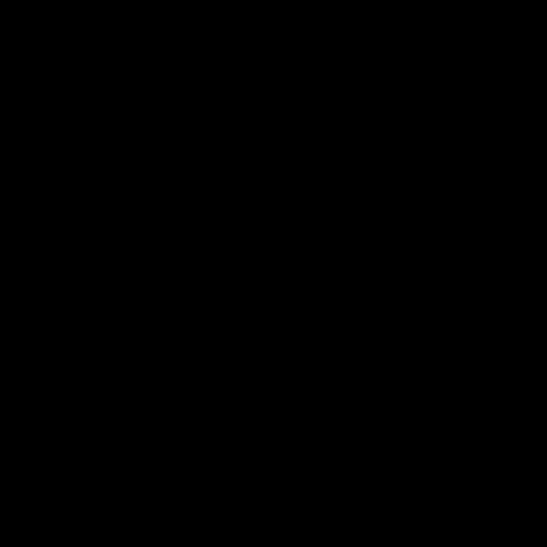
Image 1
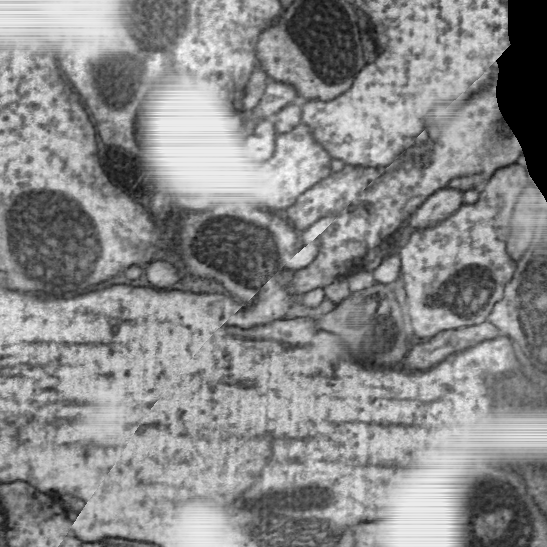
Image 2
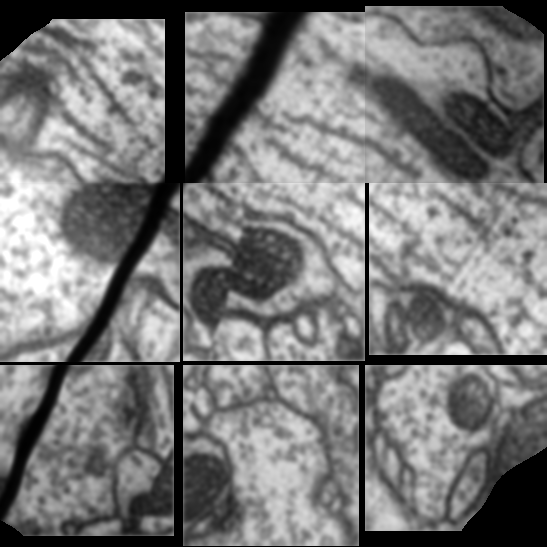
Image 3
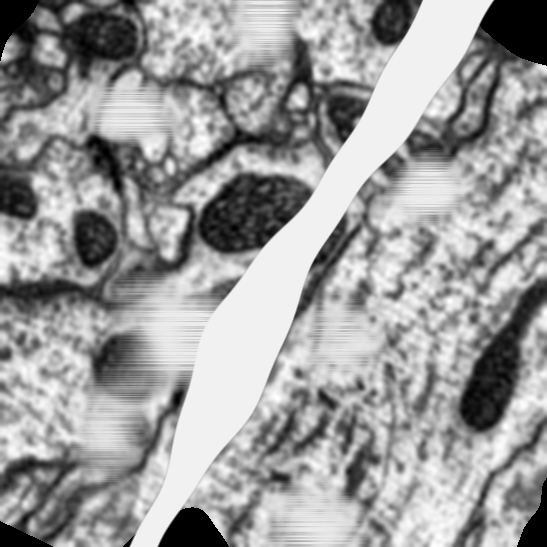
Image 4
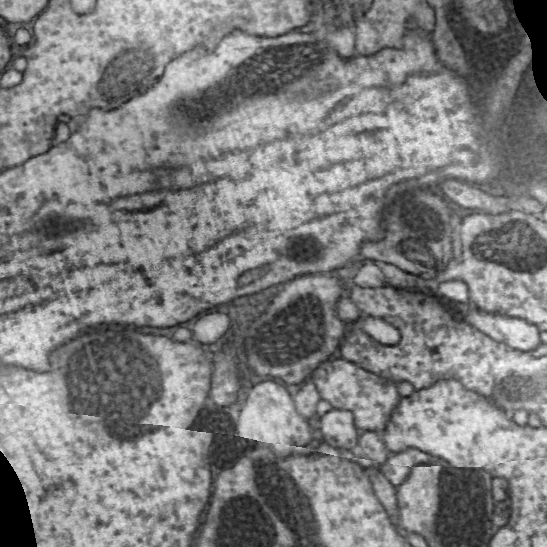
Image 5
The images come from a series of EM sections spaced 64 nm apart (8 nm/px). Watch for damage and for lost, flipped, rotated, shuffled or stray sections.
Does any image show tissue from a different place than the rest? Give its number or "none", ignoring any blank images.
none

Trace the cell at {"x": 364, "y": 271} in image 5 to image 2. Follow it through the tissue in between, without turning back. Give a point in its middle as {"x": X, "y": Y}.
{"x": 312, "y": 299}

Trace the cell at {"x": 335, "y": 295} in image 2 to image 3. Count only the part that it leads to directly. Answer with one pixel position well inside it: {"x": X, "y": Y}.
{"x": 353, "y": 327}

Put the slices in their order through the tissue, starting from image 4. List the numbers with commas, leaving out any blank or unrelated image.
4, 3, 2, 5

